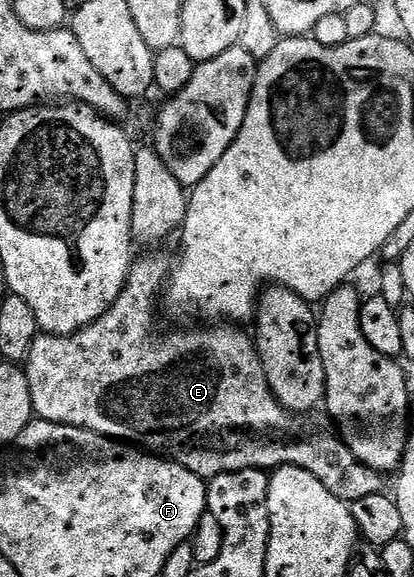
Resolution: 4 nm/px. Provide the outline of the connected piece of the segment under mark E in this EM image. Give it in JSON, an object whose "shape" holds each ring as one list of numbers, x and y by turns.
{"shape":[[145,253,142,257,134,258,133,266,129,268,129,276,125,287,116,292,115,298,110,302,107,313,99,317,91,325,87,325,74,335,46,335,38,334,35,345,31,345,31,353,25,358,23,370,27,377,27,385,31,389,31,401,33,402,33,413,36,418,46,419,52,423,62,423,68,427,82,427,96,435,105,435,109,439,118,440,126,445,136,445,141,449,148,449,153,453,160,453,164,458,173,460,174,463,191,469,201,479,206,481,213,479,216,475,222,475,228,471,242,471,243,469,276,469,278,467,298,467,307,469,314,477,319,477,335,497,344,499,346,503,353,504,359,497,371,497,382,494,381,479,382,472,372,471,367,465,363,465,351,453,351,449,345,444,345,440,335,430,334,424,328,418,317,413,294,413,288,411,283,404,273,395,269,387,267,377,263,373,261,358,257,352,256,342,249,339,241,332,242,328,237,325,193,325,190,331,169,331,164,335,157,331,157,319,153,314,157,311,157,299,162,298,163,288,171,274,171,263,157,253]]}

